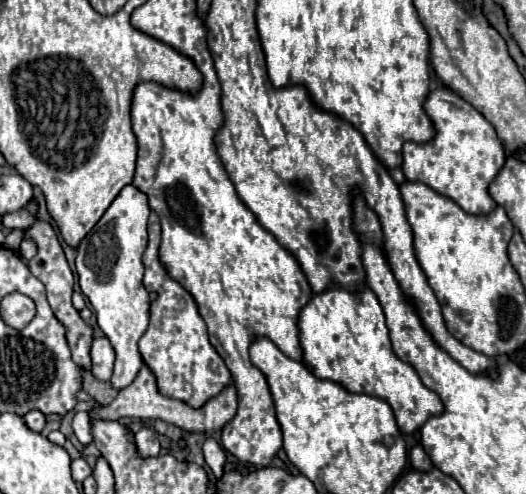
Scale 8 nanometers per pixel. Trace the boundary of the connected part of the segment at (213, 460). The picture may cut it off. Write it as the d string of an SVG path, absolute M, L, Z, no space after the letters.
M208 438L208 440L204 442L204 448L202 448L202 450L204 450L204 460L206 460L206 464L212 468L214 476L220 478L220 476L222 476L222 466L224 466L224 462L226 462L224 450L216 444L214 438Z

